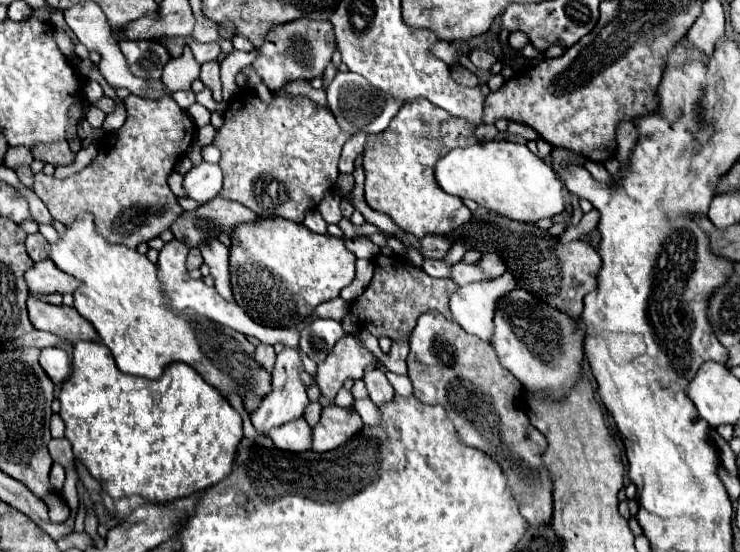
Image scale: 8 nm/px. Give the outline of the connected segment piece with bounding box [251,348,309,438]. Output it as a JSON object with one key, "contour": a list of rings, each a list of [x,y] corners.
{"contour":[[[285,348],[281,354],[277,354],[275,368],[273,368],[273,392],[267,394],[263,398],[263,402],[259,404],[259,408],[251,414],[251,422],[253,422],[259,436],[267,438],[273,428],[279,428],[279,426],[303,416],[305,406],[309,404],[309,400],[307,400],[307,390],[305,390],[305,386],[299,378],[299,368],[301,366],[303,364],[301,364],[297,348]]]}

